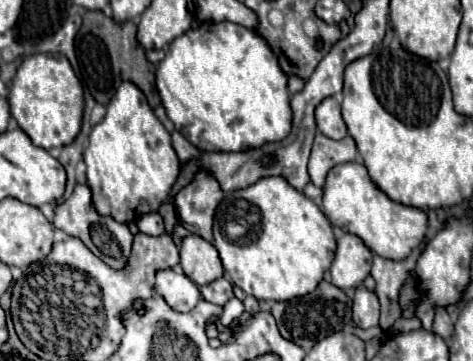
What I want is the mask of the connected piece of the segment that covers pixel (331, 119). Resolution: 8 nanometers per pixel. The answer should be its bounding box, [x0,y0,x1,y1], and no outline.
[315,98,347,140]

